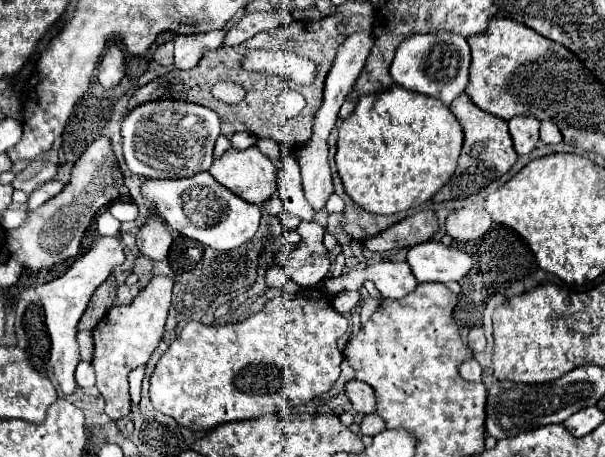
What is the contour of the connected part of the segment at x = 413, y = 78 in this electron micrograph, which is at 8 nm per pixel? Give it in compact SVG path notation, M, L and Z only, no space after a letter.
M436 31L436 45L400 45L390 65L390 75L396 85L450 105L468 85L468 67L470 47L466 39L448 31Z

